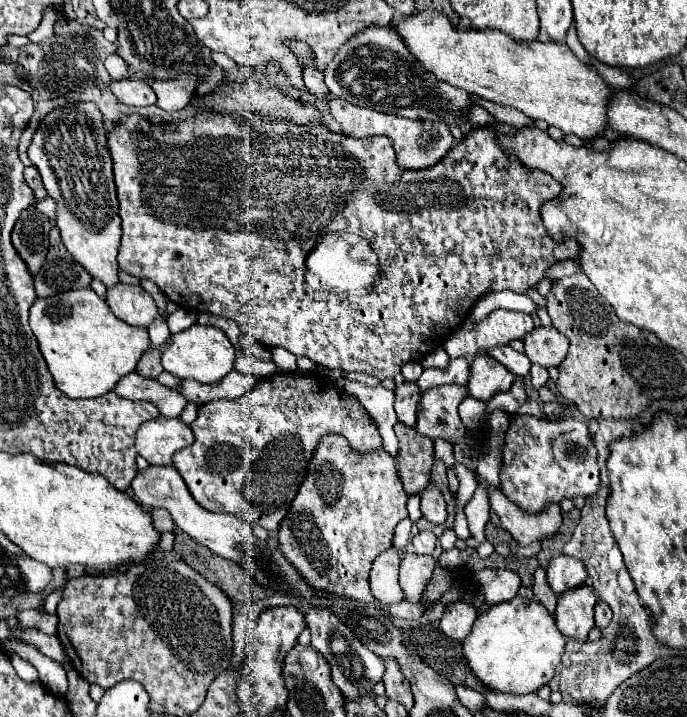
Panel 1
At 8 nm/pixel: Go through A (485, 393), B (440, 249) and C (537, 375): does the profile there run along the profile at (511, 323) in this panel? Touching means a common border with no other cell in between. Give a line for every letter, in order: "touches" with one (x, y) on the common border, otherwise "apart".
A: touches (475, 354)
B: touches (454, 330)
C: apart

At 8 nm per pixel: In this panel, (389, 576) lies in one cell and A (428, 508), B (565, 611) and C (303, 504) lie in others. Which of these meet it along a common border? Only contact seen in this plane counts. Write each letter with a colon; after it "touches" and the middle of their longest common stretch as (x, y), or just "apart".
A: apart
B: apart
C: touches (378, 556)

